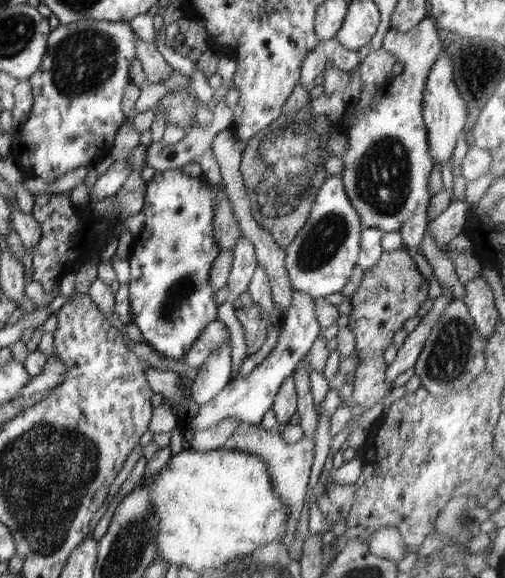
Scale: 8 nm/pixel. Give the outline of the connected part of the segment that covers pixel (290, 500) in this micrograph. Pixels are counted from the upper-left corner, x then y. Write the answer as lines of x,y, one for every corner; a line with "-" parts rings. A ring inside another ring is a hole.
240,422
231,440
227,443
226,448
255,455
267,465
269,473
272,475
274,490
283,500
283,503
288,505
288,510
290,511
288,530
284,533
283,539
283,542
287,546
292,545
295,541
297,522
303,507
303,499
307,495
309,475
315,457
315,443
316,439
313,439
313,436
302,436
300,441
287,445
283,442
283,437
279,436
279,433
271,434
270,432
266,432
263,426
261,426
261,422
257,424

